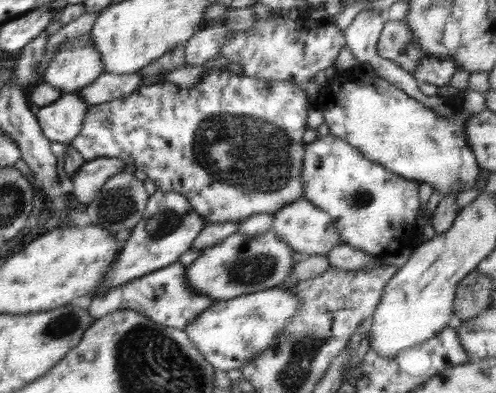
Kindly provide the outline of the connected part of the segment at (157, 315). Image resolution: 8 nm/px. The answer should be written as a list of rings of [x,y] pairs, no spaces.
[[[176,261],[170,266],[150,272],[149,275],[132,279],[128,283],[118,285],[118,287],[112,287],[102,295],[96,295],[86,312],[96,320],[110,315],[112,312],[125,309],[148,316],[157,324],[179,328],[184,331],[186,326],[197,320],[202,312],[211,308],[215,301],[212,297],[196,293],[194,289],[188,287],[188,283],[186,283],[186,266]]]

